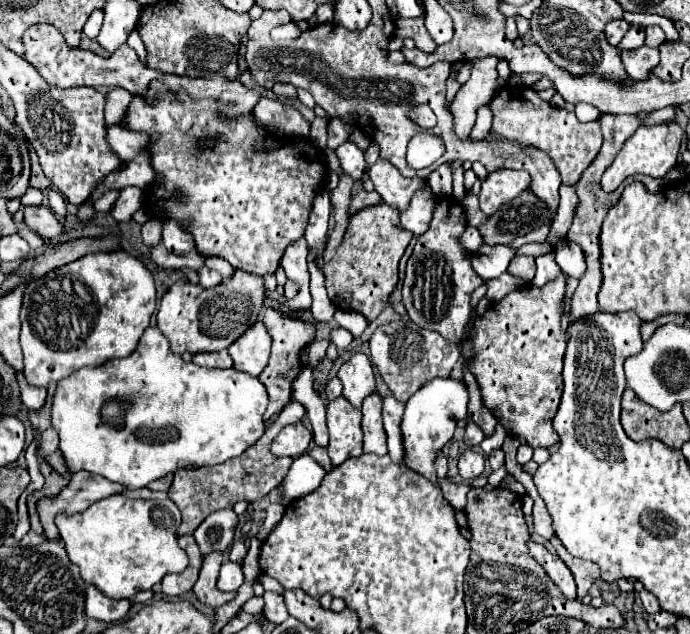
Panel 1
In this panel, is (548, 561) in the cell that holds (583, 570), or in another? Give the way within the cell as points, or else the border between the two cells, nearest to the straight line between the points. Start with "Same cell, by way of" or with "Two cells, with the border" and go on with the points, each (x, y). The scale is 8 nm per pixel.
Two cells, with the border (557, 554), (559, 558), (568, 566), (569, 570), (572, 572), (574, 576), (577, 585), (576, 599)

